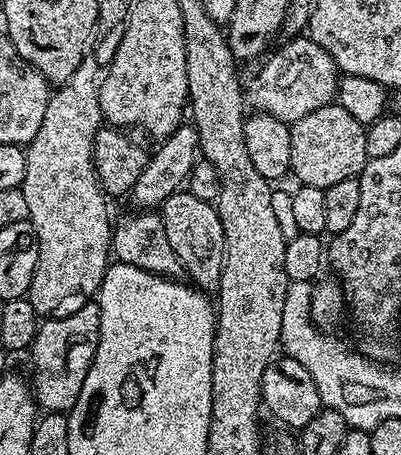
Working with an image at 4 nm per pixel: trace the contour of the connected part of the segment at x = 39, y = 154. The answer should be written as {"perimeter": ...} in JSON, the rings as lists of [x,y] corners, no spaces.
{"perimeter":[[[86,54],[82,58],[82,62],[78,62],[78,70],[74,70],[74,74],[64,84],[59,85],[49,95],[46,102],[46,118],[42,118],[42,126],[38,126],[38,134],[34,134],[34,138],[26,145],[24,161],[26,162],[26,170],[24,171],[24,197],[26,198],[26,210],[28,211],[28,219],[32,221],[36,237],[38,238],[38,266],[34,270],[34,278],[28,287],[28,295],[26,299],[30,302],[30,306],[34,306],[37,317],[52,318],[55,316],[69,316],[78,310],[82,310],[84,304],[89,303],[99,293],[100,283],[104,280],[104,275],[110,263],[110,249],[112,247],[112,230],[113,221],[108,221],[108,204],[103,192],[100,191],[100,183],[96,180],[96,171],[94,170],[94,162],[92,161],[92,150],[94,148],[94,134],[98,134],[98,130],[102,126],[102,117],[100,115],[100,86],[98,77],[102,72],[102,64],[92,57],[92,54]]]}

